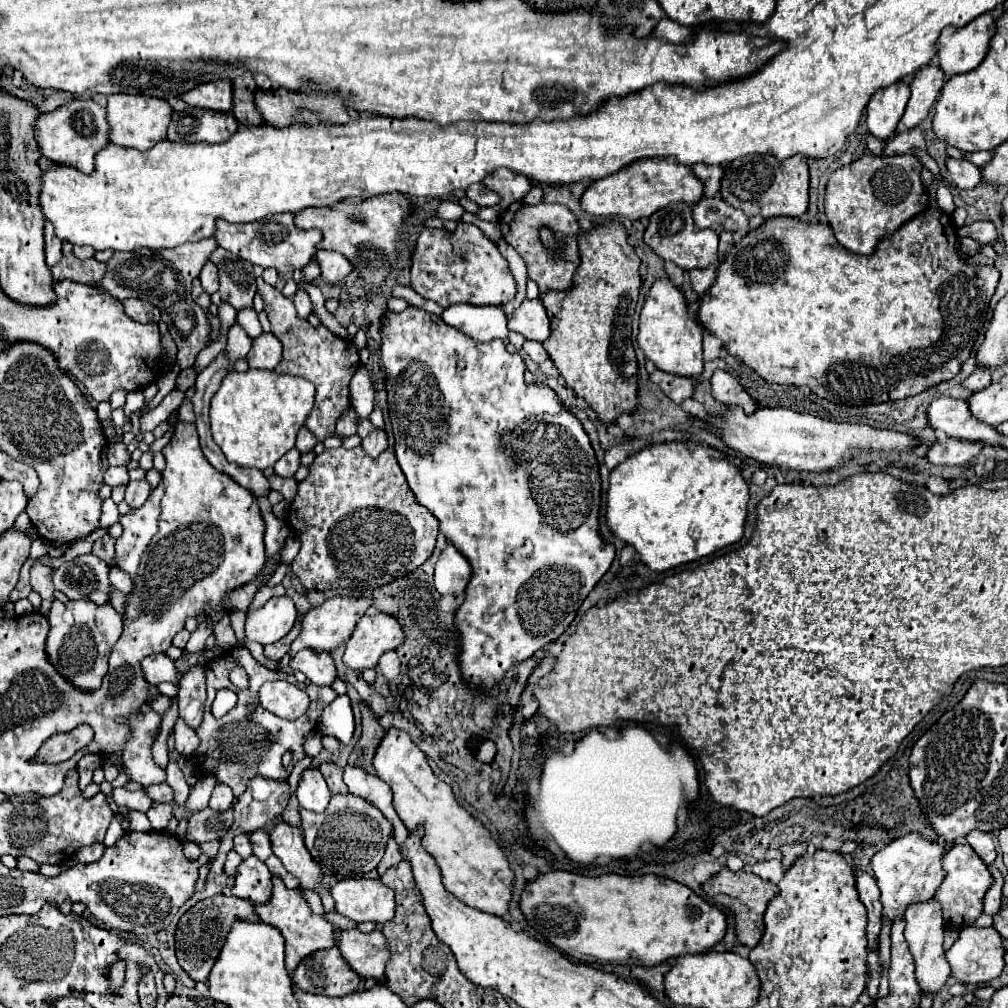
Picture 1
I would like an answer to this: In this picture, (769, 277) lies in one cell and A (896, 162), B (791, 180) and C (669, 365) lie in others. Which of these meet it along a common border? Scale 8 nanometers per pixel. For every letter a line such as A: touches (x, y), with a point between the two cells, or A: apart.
A: touches (878, 240)
B: touches (783, 216)
C: touches (700, 325)

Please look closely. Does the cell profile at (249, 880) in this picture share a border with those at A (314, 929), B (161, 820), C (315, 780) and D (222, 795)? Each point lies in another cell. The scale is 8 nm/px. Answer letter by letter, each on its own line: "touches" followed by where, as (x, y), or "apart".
A: touches (270, 896)
B: apart
C: apart
D: apart

